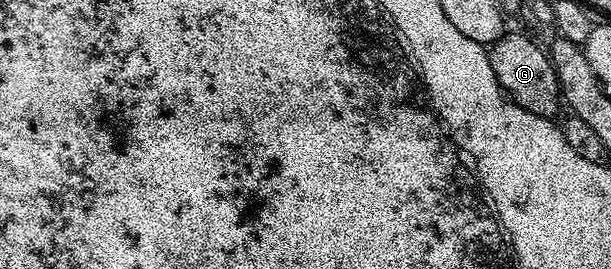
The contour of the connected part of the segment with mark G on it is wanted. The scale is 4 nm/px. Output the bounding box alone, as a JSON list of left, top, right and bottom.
[488,31,562,117]

